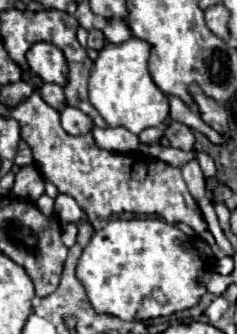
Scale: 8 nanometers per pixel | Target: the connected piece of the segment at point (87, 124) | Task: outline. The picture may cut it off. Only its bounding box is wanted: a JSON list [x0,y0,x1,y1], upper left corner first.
[60,107,94,135]

